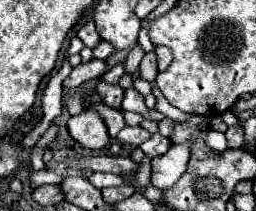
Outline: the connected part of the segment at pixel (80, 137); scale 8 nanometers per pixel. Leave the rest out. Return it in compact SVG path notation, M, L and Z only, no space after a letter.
M81 112L77 116L71 116L69 124L69 134L75 142L79 142L83 148L89 150L103 150L109 146L109 134L107 128L103 124L103 120L99 118L99 114L95 112Z

